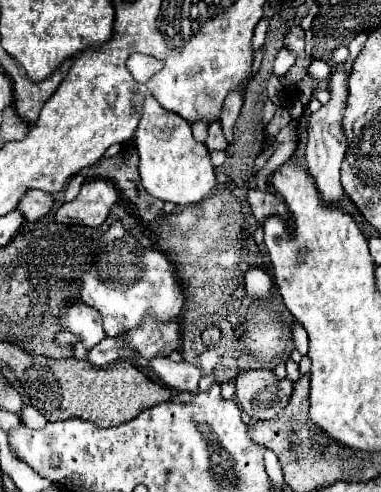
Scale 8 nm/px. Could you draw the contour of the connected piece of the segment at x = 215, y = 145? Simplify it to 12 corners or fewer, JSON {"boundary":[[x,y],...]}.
{"boundary":[[221,124],[209,126],[207,150],[225,150],[227,140]]}

